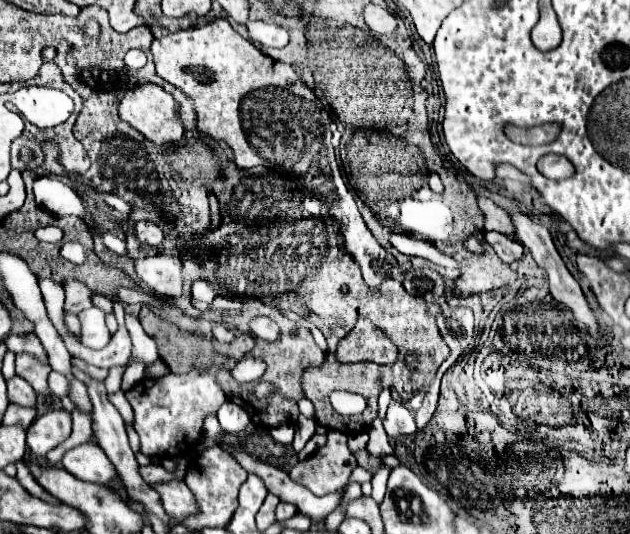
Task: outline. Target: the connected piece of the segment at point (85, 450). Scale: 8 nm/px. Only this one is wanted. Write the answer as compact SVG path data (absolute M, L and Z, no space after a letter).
M81 443L67 451L61 459L63 467L75 477L91 483L111 483L117 477L115 467L99 445Z

